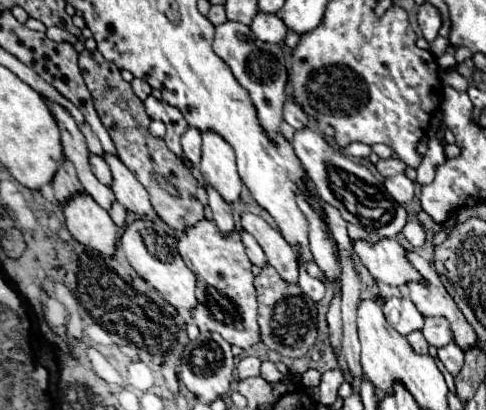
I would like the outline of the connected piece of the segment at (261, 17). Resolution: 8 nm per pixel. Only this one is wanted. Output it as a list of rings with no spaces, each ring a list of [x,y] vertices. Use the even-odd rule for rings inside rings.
[[[257,13],[257,17],[251,23],[251,31],[255,33],[257,39],[273,45],[283,45],[287,37],[285,23],[277,15],[267,15],[267,13]]]

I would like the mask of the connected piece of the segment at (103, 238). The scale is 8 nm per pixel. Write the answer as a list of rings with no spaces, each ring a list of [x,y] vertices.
[[[83,191],[79,195],[73,195],[61,205],[61,211],[69,233],[79,243],[99,251],[101,255],[113,255],[119,237],[117,225],[113,223],[109,213],[101,209],[101,205],[93,201],[93,197],[89,197],[89,193]]]

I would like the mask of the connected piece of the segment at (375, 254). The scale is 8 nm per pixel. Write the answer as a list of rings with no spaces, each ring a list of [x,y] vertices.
[[[395,239],[371,241],[353,241],[353,251],[369,273],[387,285],[403,287],[405,281],[421,281],[421,275],[405,257],[405,249]]]

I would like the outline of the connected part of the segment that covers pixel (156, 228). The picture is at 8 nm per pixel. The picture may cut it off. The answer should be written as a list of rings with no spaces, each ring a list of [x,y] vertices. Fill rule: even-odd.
[[[137,217],[133,219],[123,235],[119,237],[119,245],[131,263],[131,267],[147,279],[159,293],[161,297],[171,303],[175,309],[187,309],[191,311],[197,305],[195,299],[195,277],[189,271],[189,267],[183,263],[177,245],[175,245],[175,235],[173,231],[159,219],[159,217]]]

